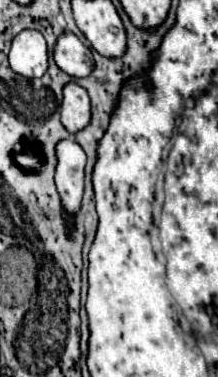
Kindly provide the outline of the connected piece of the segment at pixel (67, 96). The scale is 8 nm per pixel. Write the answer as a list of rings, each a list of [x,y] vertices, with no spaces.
[[[67,82],[63,86],[63,104],[61,104],[61,122],[63,126],[75,134],[85,128],[91,120],[91,106],[87,90],[75,82]]]

